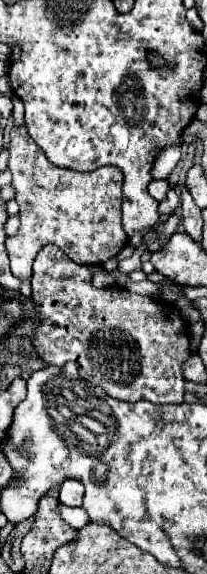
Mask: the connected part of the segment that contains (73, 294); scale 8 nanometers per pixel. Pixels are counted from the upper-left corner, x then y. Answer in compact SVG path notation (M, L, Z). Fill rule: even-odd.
M45 245L37 257L35 257L35 263L33 263L33 279L31 279L31 287L33 287L33 303L37 305L37 319L39 319L39 329L35 331L33 335L33 345L35 345L35 351L37 355L47 363L47 365L57 365L57 367L63 367L67 361L73 361L79 369L79 375L83 379L87 379L91 385L99 385L107 395L115 397L115 399L121 399L121 401L129 401L129 403L135 403L135 401L141 401L141 399L147 399L151 403L159 403L159 405L167 405L167 403L183 403L183 393L185 393L185 377L183 377L183 363L189 359L191 351L189 351L189 335L187 335L187 327L185 327L185 321L181 317L181 313L171 305L167 305L163 301L153 299L151 297L145 297L145 295L139 295L137 293L131 293L126 289L123 289L117 285L110 286L104 289L95 289L93 283L91 283L91 271L87 265L77 265L73 263L71 259L65 257L65 253L55 247L55 245Z

